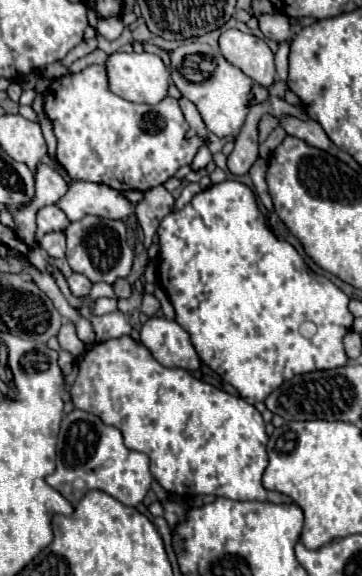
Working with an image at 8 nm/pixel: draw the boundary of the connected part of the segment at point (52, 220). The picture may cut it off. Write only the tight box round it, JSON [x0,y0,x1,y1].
[36,204,70,238]

